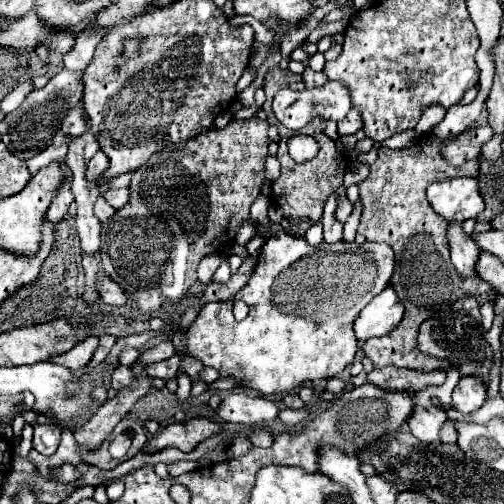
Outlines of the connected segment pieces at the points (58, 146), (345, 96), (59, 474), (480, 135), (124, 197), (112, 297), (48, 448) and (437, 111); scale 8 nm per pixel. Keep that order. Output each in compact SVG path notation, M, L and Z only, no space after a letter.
M58 134L58 136L52 140L52 144L50 144L48 150L32 156L32 158L26 162L30 174L34 176L40 168L44 168L44 166L48 166L48 164L52 164L52 162L64 160L66 154L68 154L68 146L72 144L72 140L74 140L72 136L62 136L62 134Z
M326 82L322 88L314 88L314 90L280 90L274 96L274 114L276 118L290 130L300 130L304 126L308 126L310 122L304 122L304 116L320 116L324 120L334 120L340 122L344 120L344 116L348 114L348 110L352 108L350 104L350 94L346 92L346 88L340 82Z
M64 464L62 468L52 470L52 474L54 474L54 478L56 478L58 482L62 482L62 484L70 484L70 482L74 482L74 480L80 476L80 470L74 468L74 466L70 466L70 464Z
M478 126L470 132L462 132L456 138L450 138L443 143L441 152L447 162L460 166L468 160L476 160L480 156L482 146L492 138L490 126Z
M128 188L108 190L108 192L104 192L104 200L118 210L118 208L122 208L122 206L128 202Z
M100 274L100 280L102 280L100 288L98 288L100 290L100 298L110 306L124 306L126 304L124 290L104 274Z
M34 424L34 450L52 456L60 444L62 430L56 424Z
M432 104L430 108L424 110L420 122L416 124L416 132L418 132L418 134L426 134L432 126L436 126L436 124L444 118L444 114L446 114L446 108L442 108L442 106L438 106L438 104Z

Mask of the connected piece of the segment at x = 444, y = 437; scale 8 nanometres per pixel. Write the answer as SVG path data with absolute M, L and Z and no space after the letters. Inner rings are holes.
M446 420L446 422L442 424L442 428L440 428L440 440L442 440L442 442L450 442L450 444L454 444L456 438L458 438L458 434L456 434L454 422L452 422L452 420Z

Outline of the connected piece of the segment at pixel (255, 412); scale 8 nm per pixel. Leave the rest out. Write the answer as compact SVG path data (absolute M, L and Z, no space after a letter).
M232 390L224 396L222 406L214 416L222 422L232 422L232 424L244 424L244 426L254 426L260 422L270 422L278 416L280 408L266 398L254 396L244 390Z

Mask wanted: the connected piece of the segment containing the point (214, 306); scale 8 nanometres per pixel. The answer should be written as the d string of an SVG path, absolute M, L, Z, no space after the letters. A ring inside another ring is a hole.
M278 232L276 236L268 238L264 242L260 254L258 254L258 262L256 262L256 268L248 280L248 284L236 294L236 298L228 300L228 302L208 302L198 318L190 324L188 328L188 334L186 334L186 354L188 356L194 356L196 360L200 360L204 366L210 366L210 368L216 368L220 372L220 376L230 376L238 382L242 382L240 386L244 388L250 388L262 396L272 396L272 394L280 394L280 392L294 392L296 388L300 388L306 380L314 382L314 380L326 380L326 378L332 378L332 376L338 376L356 356L356 350L358 350L358 340L356 340L356 334L352 330L352 324L356 320L356 316L360 314L360 310L376 296L380 294L388 282L390 282L390 276L394 272L394 252L388 244L376 244L376 242L364 242L364 244L356 244L356 242L338 242L338 244L318 244L318 246L310 246L306 242L306 238L302 236L292 236L288 232ZM234 300L242 300L248 304L250 312L246 316L246 320L238 322L232 314L232 306L234 306Z

